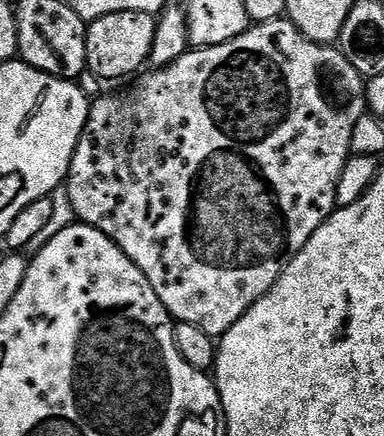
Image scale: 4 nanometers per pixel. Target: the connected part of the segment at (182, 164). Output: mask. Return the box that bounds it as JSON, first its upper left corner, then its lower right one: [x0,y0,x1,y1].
[66,19,366,339]

